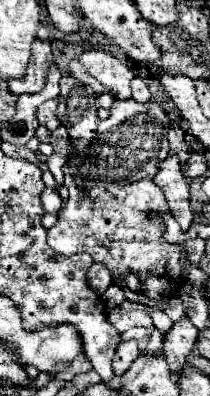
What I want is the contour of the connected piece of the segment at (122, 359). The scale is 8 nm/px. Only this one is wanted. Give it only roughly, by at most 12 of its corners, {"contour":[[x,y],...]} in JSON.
{"contour":[[135,339],[121,341],[113,359],[115,375],[125,373],[137,359]]}

